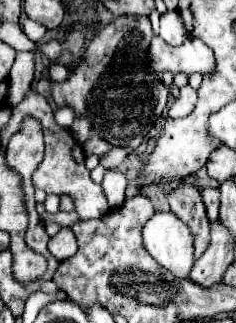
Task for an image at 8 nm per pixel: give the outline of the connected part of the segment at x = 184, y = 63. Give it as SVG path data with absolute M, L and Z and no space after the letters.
M155 35L149 49L149 69L159 77L165 71L205 75L215 71L215 55L211 53L211 47L207 47L201 39L195 37L189 37L179 47L171 47Z

